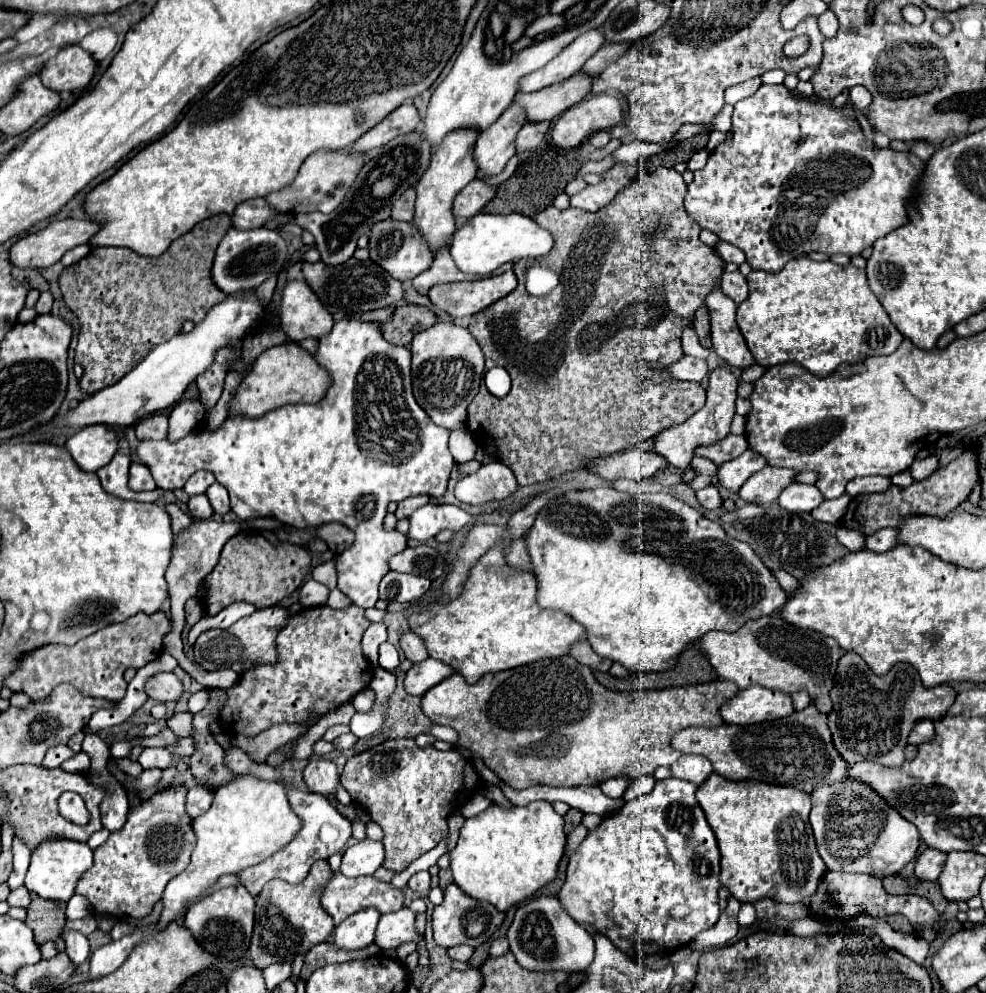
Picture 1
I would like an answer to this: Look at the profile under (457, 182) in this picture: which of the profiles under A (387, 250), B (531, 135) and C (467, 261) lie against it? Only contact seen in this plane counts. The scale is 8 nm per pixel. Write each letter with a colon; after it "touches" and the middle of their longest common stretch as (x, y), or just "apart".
A: touches (422, 236)
B: apart
C: touches (453, 234)

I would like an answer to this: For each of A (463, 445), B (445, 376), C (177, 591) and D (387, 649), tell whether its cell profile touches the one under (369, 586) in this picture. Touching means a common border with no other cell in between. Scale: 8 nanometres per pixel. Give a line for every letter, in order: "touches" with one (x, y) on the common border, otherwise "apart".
A: touches (449, 448)
B: touches (416, 399)
C: touches (265, 516)
D: apart

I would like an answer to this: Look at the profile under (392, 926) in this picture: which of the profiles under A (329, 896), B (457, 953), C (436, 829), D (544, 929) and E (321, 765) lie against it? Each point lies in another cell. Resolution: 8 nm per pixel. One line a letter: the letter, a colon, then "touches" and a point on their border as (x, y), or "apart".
A: touches (393, 911)
B: apart
C: apart
D: apart
E: apart

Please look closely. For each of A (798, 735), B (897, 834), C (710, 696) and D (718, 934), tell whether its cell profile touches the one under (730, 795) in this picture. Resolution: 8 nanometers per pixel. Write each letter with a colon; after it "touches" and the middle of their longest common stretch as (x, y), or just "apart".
A: touches (761, 780)
B: touches (813, 834)
C: apart
D: touches (737, 899)

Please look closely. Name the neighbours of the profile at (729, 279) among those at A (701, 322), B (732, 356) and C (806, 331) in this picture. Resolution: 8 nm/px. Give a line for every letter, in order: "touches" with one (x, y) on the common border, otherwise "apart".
A: apart
B: touches (726, 295)
C: touches (748, 291)

